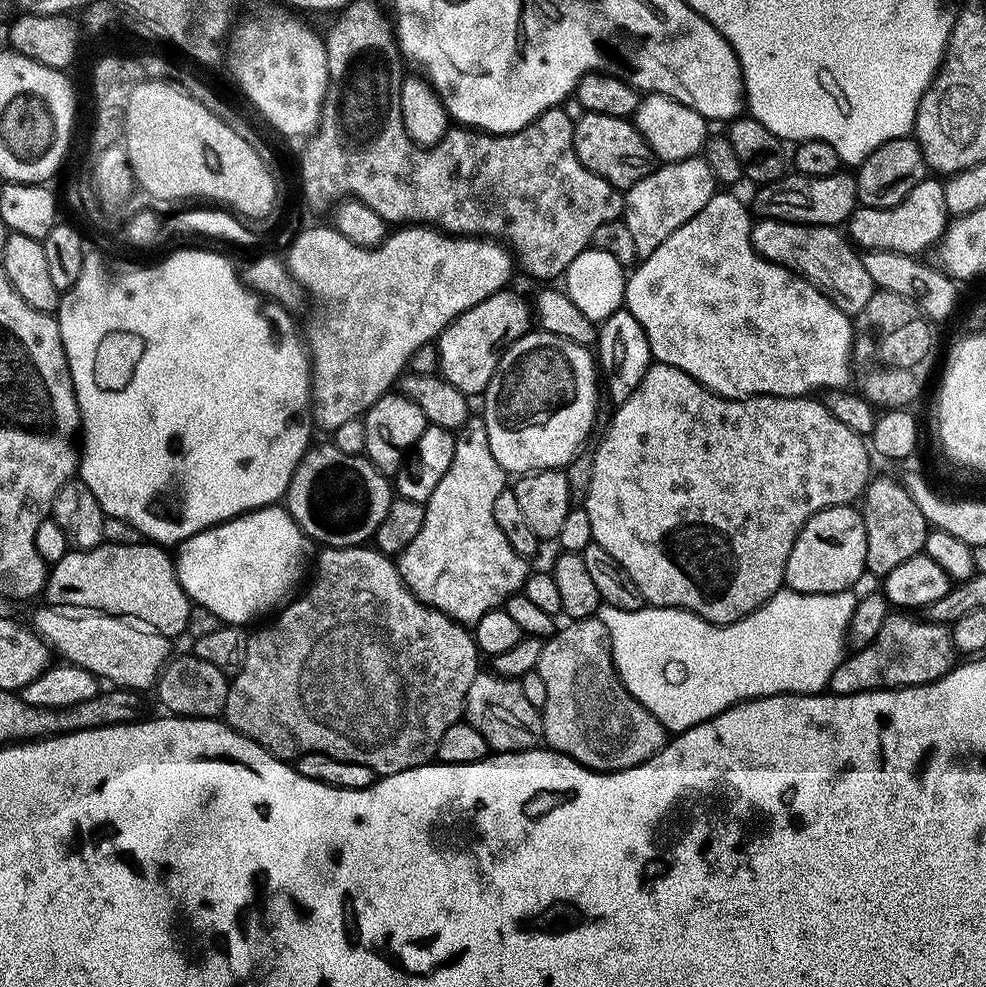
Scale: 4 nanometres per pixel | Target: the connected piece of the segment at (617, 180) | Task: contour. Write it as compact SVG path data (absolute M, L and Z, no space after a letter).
M581 111L572 125L572 145L578 162L598 178L606 178L610 186L627 190L654 170L650 146L631 119L610 114Z

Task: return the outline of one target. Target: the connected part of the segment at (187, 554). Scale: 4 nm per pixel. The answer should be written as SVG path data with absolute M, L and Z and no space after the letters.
M269 506L255 508L253 512L235 516L225 524L215 524L213 528L194 534L179 545L180 553L175 553L174 563L180 585L186 590L193 605L205 607L224 624L244 626L247 625L247 620L252 620L259 614L260 607L275 609L285 599L283 596L303 578L304 567L307 564L309 567L310 564L308 547L308 537L289 516L287 507Z

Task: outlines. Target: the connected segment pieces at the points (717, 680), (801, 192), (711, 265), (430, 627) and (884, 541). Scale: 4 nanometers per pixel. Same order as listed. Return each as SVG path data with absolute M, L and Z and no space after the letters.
M781 590L758 611L733 624L712 624L682 608L645 606L631 612L605 603L601 603L598 619L608 631L612 664L625 690L654 714L665 730L679 734L745 700L781 694L823 693L846 648L848 623L857 602L857 597L852 595L851 591L806 594Z
M848 170L825 176L788 174L772 184L759 185L755 191L756 197L752 202L750 201L750 204L757 217L765 220L781 220L791 224L840 226L852 217L852 211L858 206L856 178Z
M713 193L710 202L690 222L680 226L674 234L670 234L669 238L666 238L666 242L662 242L660 248L652 251L650 260L641 259L638 266L631 269L624 286L624 304L627 312L634 314L634 318L638 318L638 322L642 326L648 339L648 348L652 352L652 360L682 369L686 375L697 380L701 386L709 388L711 392L716 392L719 396L725 396L727 400L745 400L748 396L808 396L816 394L816 391L819 393L821 390L847 389L854 376L852 363L853 321L841 308L837 307L831 309L832 320L828 320L828 308L824 305L825 293L815 288L804 277L796 275L795 272L788 271L780 264L762 259L753 249L752 225L752 216L746 204L744 206L730 194Z
M325 547L321 552L324 553L317 560L315 557L314 560L316 577L313 578L312 585L305 590L304 596L298 597L293 604L285 603L275 613L275 615L277 614L276 620L270 621L265 628L258 629L256 633L253 631L249 635L246 646L246 662L240 671L231 677L223 719L229 728L234 728L244 736L249 736L251 740L261 744L271 756L276 756L285 762L295 761L296 757L302 754L321 752L330 754L330 758L338 758L342 762L362 762L366 766L370 766L370 770L374 770L380 776L398 774L402 770L410 770L429 763L436 755L438 742L442 742L442 734L446 734L449 726L461 723L466 702L466 690L470 690L470 682L474 682L477 671L481 667L481 657L478 655L473 633L465 625L449 618L444 612L439 612L437 608L432 608L428 604L423 604L400 581L397 561L393 557L376 551L375 547Z
M880 476L876 480L875 477L864 490L863 504L862 515L866 526L864 566L869 573L873 572L877 578L883 578L890 570L894 570L894 566L902 566L906 558L914 558L923 553L930 525L899 479Z

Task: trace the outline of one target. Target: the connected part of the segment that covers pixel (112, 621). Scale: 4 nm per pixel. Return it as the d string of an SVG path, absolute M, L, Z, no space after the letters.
M43 606L32 616L30 627L37 636L43 638L53 653L61 656L61 661L69 665L85 668L101 681L109 680L109 685L117 688L131 688L133 692L143 693L144 688L155 689L160 672L173 655L173 641L161 632L153 632L147 626L141 626L123 616L111 616L93 608L62 608L59 606Z

